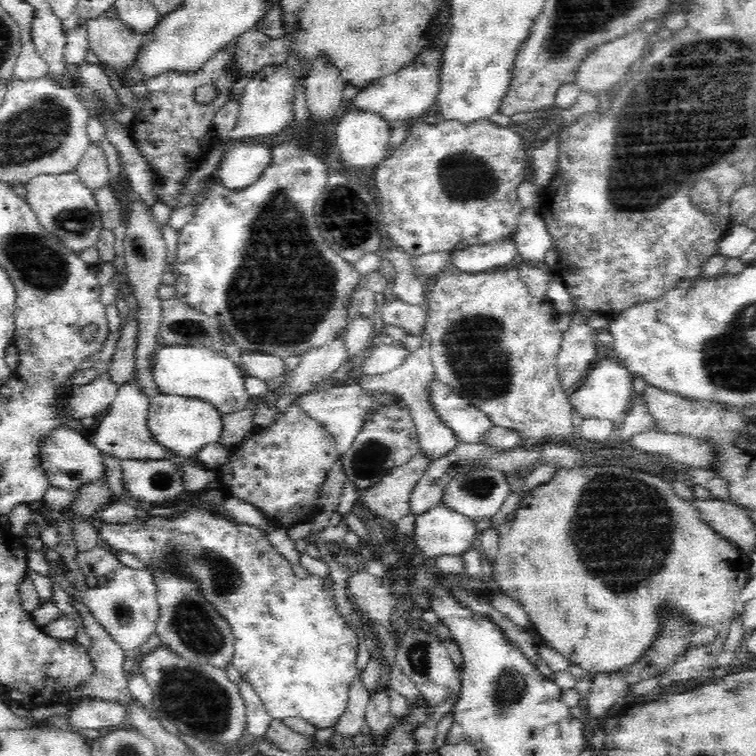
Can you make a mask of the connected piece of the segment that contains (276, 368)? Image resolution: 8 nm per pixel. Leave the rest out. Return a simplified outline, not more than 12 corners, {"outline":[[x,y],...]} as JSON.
{"outline":[[243,352],[245,376],[266,382],[286,374],[285,360]]}

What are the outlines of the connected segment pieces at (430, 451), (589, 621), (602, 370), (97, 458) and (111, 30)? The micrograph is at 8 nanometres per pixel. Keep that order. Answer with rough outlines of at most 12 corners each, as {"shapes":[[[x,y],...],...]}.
{"shapes":[[[424,341],[399,368],[361,378],[366,391],[394,393],[415,423],[428,462],[460,444],[427,393],[435,378]],[[597,461],[523,491],[493,580],[542,645],[634,664],[670,601],[725,647],[748,557],[670,482]],[[603,352],[569,397],[583,419],[619,423],[634,377]],[[65,426],[35,454],[54,488],[104,477],[104,453]],[[116,17],[85,23],[88,49],[126,84],[141,45]]]}

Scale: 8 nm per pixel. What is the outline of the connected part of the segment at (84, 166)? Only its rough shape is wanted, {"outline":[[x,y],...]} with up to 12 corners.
{"outline":[[100,144],[86,148],[75,174],[93,191],[109,186]]}

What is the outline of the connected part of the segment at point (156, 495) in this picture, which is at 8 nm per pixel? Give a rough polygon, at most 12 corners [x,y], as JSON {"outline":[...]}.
{"outline":[[168,460],[121,461],[124,490],[135,500],[175,502],[181,474]]}

